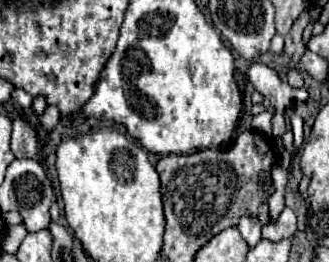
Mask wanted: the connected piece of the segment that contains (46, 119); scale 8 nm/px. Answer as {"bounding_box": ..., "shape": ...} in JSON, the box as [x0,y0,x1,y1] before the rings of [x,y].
{"bounding_box":[39,105,61,135],"shape":[[[49,105],[43,115],[39,115],[39,123],[41,123],[41,127],[43,127],[43,131],[45,131],[47,135],[49,135],[49,133],[53,131],[53,127],[59,123],[59,117],[61,117],[61,113],[59,113],[59,109],[53,107],[53,105]]]}

